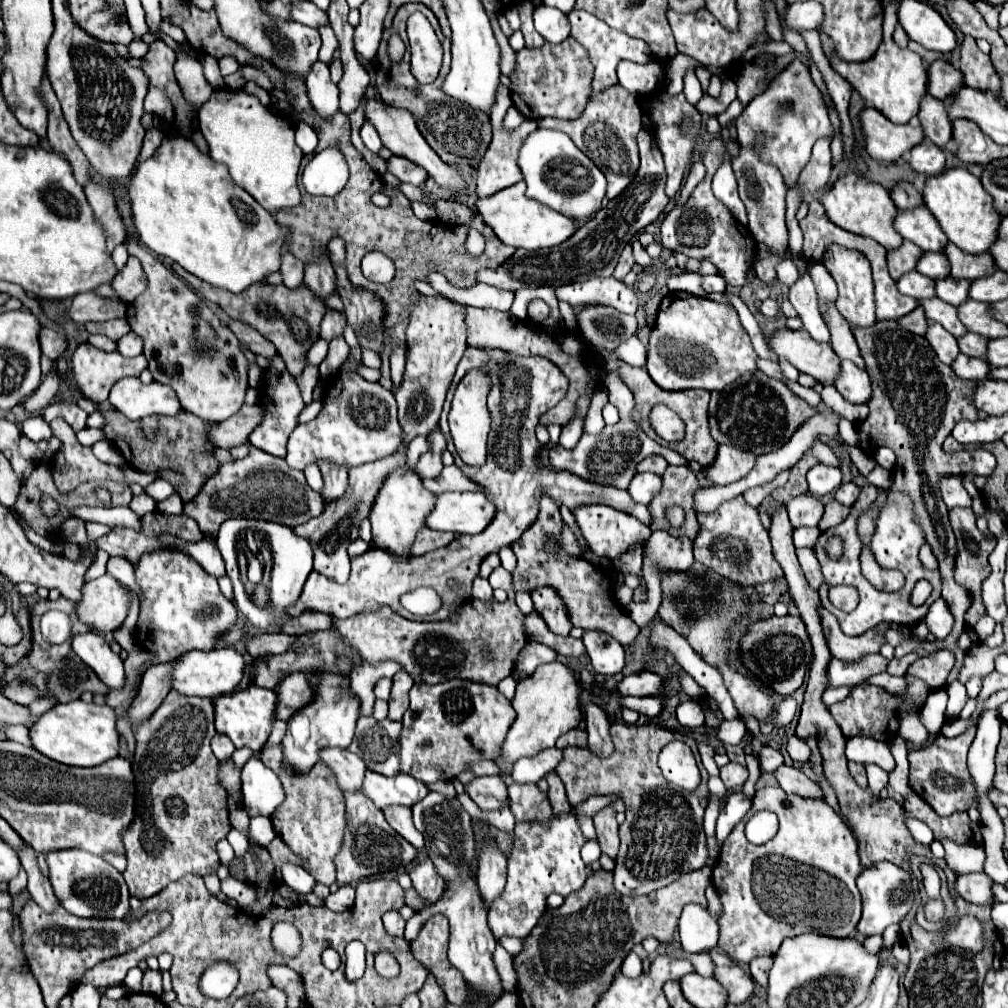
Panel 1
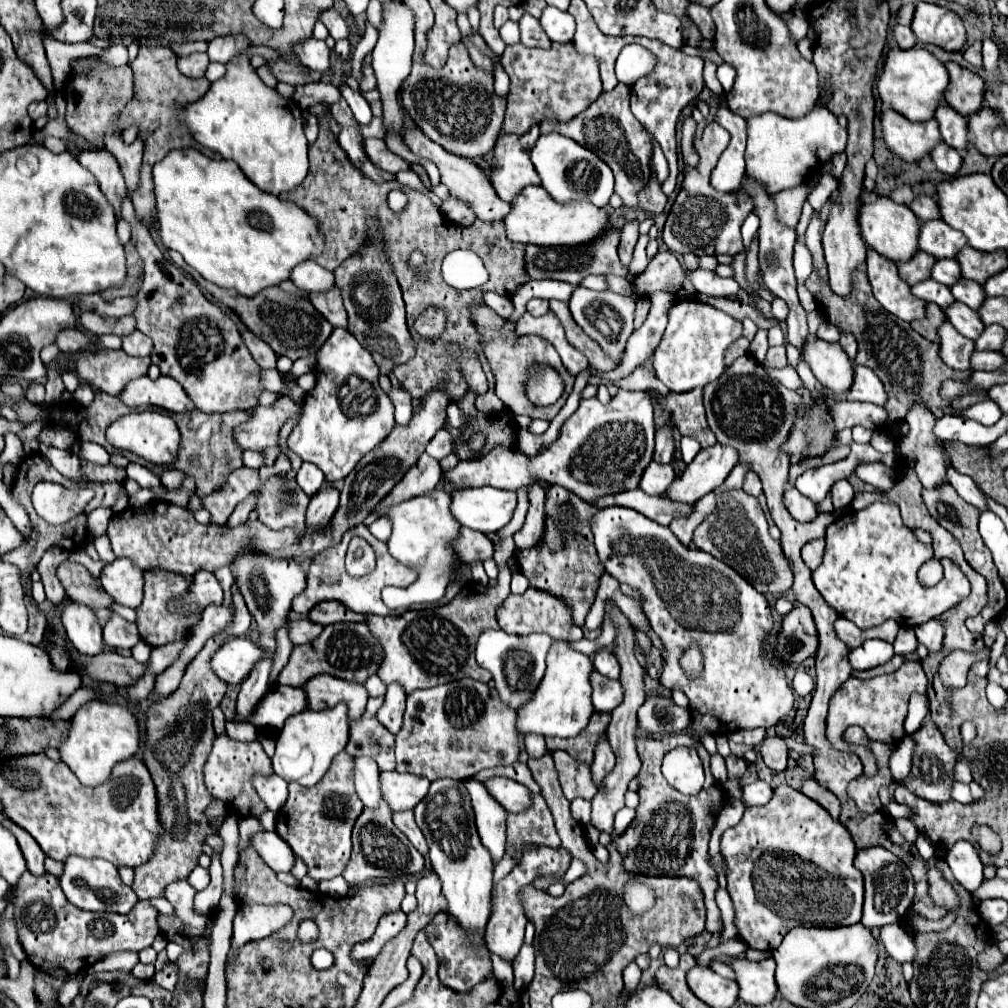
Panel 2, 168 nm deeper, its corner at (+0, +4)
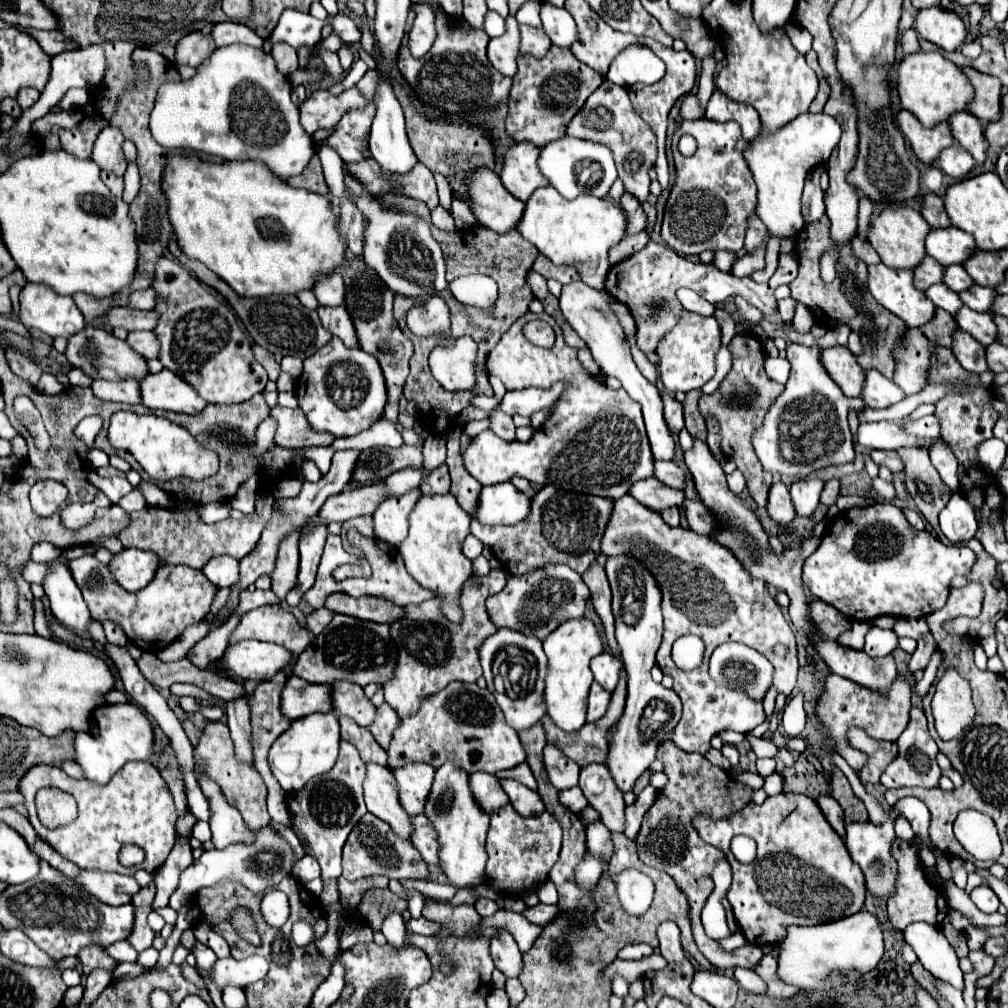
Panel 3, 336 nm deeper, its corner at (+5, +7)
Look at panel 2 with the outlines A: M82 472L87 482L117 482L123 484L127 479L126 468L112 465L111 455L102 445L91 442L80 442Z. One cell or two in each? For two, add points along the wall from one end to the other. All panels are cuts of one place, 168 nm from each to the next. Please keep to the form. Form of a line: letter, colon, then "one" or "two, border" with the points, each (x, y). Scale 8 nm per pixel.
A: two, border (81, 460), (87, 459), (95, 464), (110, 463)

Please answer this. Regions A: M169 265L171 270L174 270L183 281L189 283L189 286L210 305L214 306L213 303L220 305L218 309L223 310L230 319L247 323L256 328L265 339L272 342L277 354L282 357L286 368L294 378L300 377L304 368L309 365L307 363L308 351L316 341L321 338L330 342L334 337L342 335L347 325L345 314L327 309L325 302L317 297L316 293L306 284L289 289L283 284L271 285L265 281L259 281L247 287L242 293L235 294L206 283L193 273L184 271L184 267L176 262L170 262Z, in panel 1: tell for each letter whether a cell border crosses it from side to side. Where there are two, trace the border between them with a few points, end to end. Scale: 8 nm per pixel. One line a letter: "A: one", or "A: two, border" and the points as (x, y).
A: two, border (327, 309), (320, 321), (320, 337)

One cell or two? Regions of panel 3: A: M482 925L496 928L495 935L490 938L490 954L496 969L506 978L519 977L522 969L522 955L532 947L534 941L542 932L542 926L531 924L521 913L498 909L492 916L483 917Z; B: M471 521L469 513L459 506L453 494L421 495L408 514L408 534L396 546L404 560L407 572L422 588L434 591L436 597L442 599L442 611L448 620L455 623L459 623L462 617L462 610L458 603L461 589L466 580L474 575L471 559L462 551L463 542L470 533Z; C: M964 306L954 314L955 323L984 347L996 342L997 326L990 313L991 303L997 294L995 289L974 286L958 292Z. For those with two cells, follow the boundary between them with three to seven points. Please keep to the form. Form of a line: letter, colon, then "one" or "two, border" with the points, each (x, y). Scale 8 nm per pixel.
A: two, border (496, 928), (499, 926), (505, 928), (511, 934), (521, 955)
B: one
C: two, border (964, 305), (976, 311), (989, 311)

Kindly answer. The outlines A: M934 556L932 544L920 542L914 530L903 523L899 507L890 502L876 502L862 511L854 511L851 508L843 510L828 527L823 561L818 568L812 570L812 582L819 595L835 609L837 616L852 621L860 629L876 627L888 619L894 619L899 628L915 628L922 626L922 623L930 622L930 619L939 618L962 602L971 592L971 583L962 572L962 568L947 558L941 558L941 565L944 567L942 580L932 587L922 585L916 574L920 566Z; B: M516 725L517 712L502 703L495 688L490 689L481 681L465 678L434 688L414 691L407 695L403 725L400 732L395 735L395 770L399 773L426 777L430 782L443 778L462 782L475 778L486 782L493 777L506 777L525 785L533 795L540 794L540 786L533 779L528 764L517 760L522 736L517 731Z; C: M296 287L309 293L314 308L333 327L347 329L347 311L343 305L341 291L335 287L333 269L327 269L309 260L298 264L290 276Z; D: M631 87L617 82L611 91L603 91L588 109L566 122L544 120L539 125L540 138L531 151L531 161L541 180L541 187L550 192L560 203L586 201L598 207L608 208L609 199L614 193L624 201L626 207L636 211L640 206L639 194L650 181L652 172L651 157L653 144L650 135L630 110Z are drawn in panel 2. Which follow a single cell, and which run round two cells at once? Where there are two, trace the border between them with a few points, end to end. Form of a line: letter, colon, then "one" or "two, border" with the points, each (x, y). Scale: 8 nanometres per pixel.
A: one
B: two, border (517, 760), (509, 765), (484, 768), (475, 777)
C: two, border (334, 287), (325, 293), (309, 293)
D: two, border (541, 134), (550, 131), (560, 132), (595, 152), (611, 170), (615, 192)

